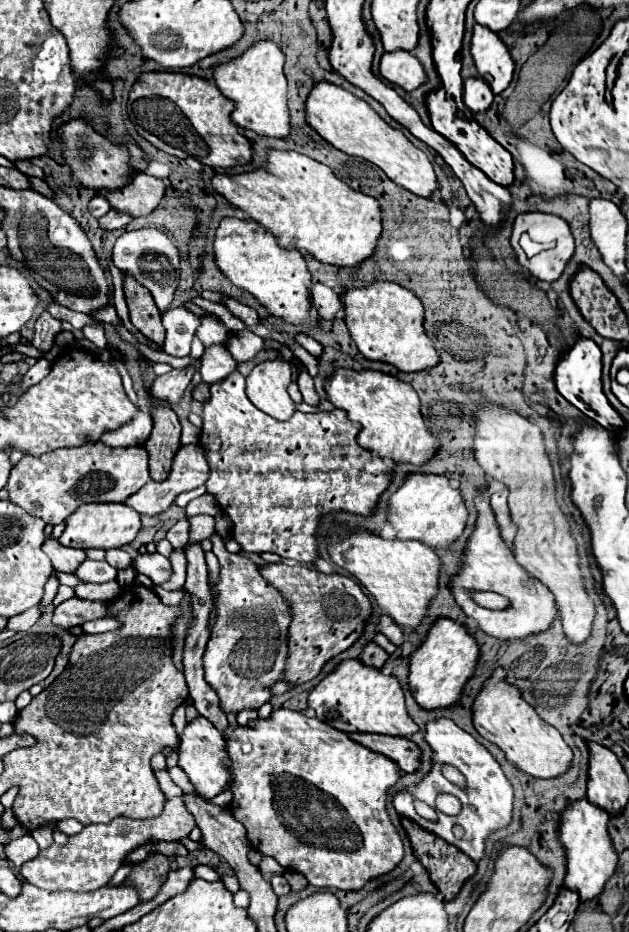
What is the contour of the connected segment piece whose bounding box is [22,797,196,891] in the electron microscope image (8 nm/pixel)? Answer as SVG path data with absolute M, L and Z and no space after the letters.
M172 797L166 801L164 805L164 811L158 815L158 817L152 817L152 819L126 819L126 817L116 817L110 825L86 825L80 833L72 835L68 839L66 845L56 845L52 843L48 849L42 849L34 859L26 861L22 865L22 877L40 887L40 889L46 889L46 891L94 891L94 889L100 889L104 885L110 883L112 875L118 871L118 867L124 863L126 855L132 853L134 849L138 849L140 845L148 843L148 841L180 841L184 837L190 835L190 831L196 827L196 821L194 821L194 815L188 813L182 797Z

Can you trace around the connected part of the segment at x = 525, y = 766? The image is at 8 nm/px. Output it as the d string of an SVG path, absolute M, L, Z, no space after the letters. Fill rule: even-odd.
M502 671L494 673L494 677L486 681L486 689L482 689L478 695L478 701L474 703L474 727L484 739L498 745L510 763L532 777L556 779L568 773L572 767L574 753L558 729L542 721L538 713L526 701L522 701L520 693L502 681Z

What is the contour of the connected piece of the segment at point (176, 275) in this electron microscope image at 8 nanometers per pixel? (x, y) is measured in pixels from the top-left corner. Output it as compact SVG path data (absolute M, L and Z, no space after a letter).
M138 229L138 231L128 231L118 237L112 249L112 259L114 265L124 273L134 277L140 285L144 285L160 311L166 311L170 301L174 299L174 291L178 289L180 281L180 255L174 243L158 229Z

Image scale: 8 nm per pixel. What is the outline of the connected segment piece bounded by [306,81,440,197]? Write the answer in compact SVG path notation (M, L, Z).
M326 81L316 83L310 97L306 99L306 115L310 125L330 145L344 151L346 155L356 155L378 165L394 183L406 187L414 195L432 197L436 191L440 191L434 167L426 153L414 147L402 131L392 129L386 121L382 121L382 117L366 101L354 97L346 89Z

